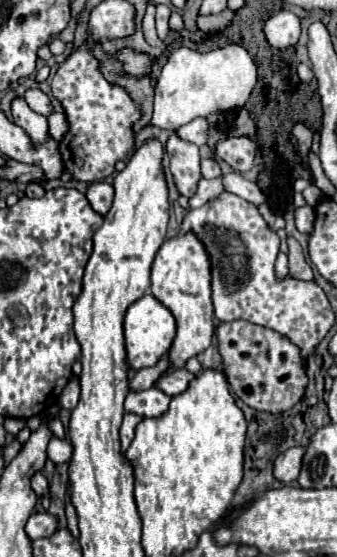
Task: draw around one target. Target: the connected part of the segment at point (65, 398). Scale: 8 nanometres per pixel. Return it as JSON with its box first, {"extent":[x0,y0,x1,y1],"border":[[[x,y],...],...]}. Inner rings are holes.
{"extent":[60,378,80,410],"border":[[[72,378],[68,382],[68,386],[64,388],[62,396],[60,396],[60,406],[66,410],[74,410],[74,406],[78,404],[80,398],[80,384],[78,378]]]}

